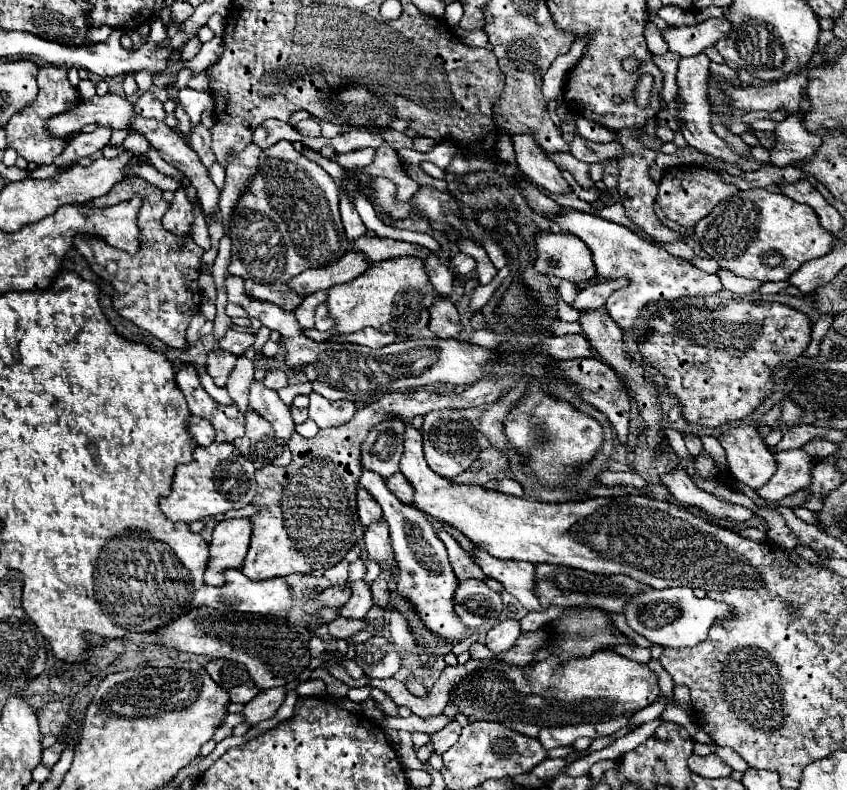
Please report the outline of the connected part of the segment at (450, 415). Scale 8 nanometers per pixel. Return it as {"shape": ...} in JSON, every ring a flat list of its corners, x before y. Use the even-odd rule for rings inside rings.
{"shape":[[441,410,441,412,425,414,421,434,423,434,425,460,427,460,429,468,439,476,455,478,457,474,465,472,477,460,477,454,479,454,477,430,469,420,463,418,463,414,459,410]]}

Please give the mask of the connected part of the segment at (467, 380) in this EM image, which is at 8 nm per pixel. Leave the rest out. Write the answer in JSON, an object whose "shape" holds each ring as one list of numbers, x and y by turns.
{"shape":[[227,272,225,278,229,302,245,308,247,316,261,322,269,330,281,332,287,348,285,362,293,366,303,366,307,378,313,382,313,392,325,396,327,400,351,400,359,404,371,404,375,396,383,396,401,388,427,386,435,382,455,384,455,386,471,386,481,378,481,364,493,358,493,350,461,342,461,340,439,340,439,338,407,338,401,342,393,342,385,348,373,350,357,344,331,344,331,342,315,342,303,336,299,322,293,312,283,312,277,304,267,304,267,300,251,300,243,288,243,280,239,276,231,276]]}

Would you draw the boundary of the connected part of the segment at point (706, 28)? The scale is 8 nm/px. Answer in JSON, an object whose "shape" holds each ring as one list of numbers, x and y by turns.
{"shape":[[709,18,697,26,679,26,663,32,663,38,671,52,677,52,679,56,697,56,705,48,715,46,723,36,731,32,731,22,721,18]]}

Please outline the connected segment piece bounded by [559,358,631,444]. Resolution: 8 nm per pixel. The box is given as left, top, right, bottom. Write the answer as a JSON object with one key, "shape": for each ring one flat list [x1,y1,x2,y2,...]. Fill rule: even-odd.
{"shape":[[581,358,581,360,563,360,559,364,565,370,565,376,581,390,581,396,585,398,585,402,589,402,591,406,595,406,597,410,601,410,613,424,617,438,621,440,621,444,627,442,627,434,629,434,629,416,631,416,631,402,627,396,627,388,625,384,617,378,615,370,611,366,607,366,605,362,597,360,597,358]]}

